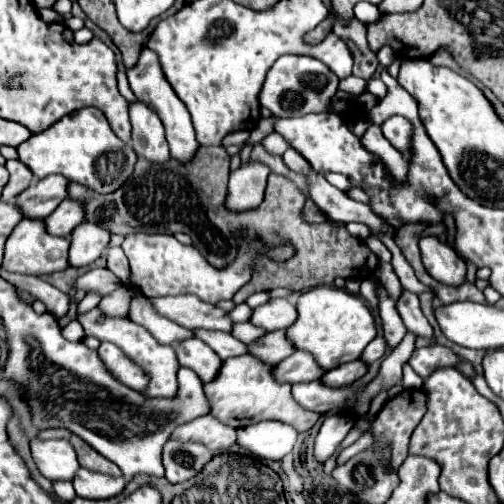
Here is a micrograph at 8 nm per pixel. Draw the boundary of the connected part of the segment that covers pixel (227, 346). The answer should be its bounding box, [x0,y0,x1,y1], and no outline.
[194,328,246,360]

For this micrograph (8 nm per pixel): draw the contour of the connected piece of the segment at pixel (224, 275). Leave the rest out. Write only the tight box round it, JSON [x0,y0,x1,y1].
[122,234,295,304]

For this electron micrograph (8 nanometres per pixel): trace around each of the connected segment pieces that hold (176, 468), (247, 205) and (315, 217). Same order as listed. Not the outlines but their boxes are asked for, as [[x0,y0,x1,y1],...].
[[162,440,212,484],[224,162,270,212],[302,200,326,222]]

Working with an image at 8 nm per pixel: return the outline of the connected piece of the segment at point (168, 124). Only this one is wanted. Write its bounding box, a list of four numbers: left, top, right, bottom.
[128,48,200,164]

